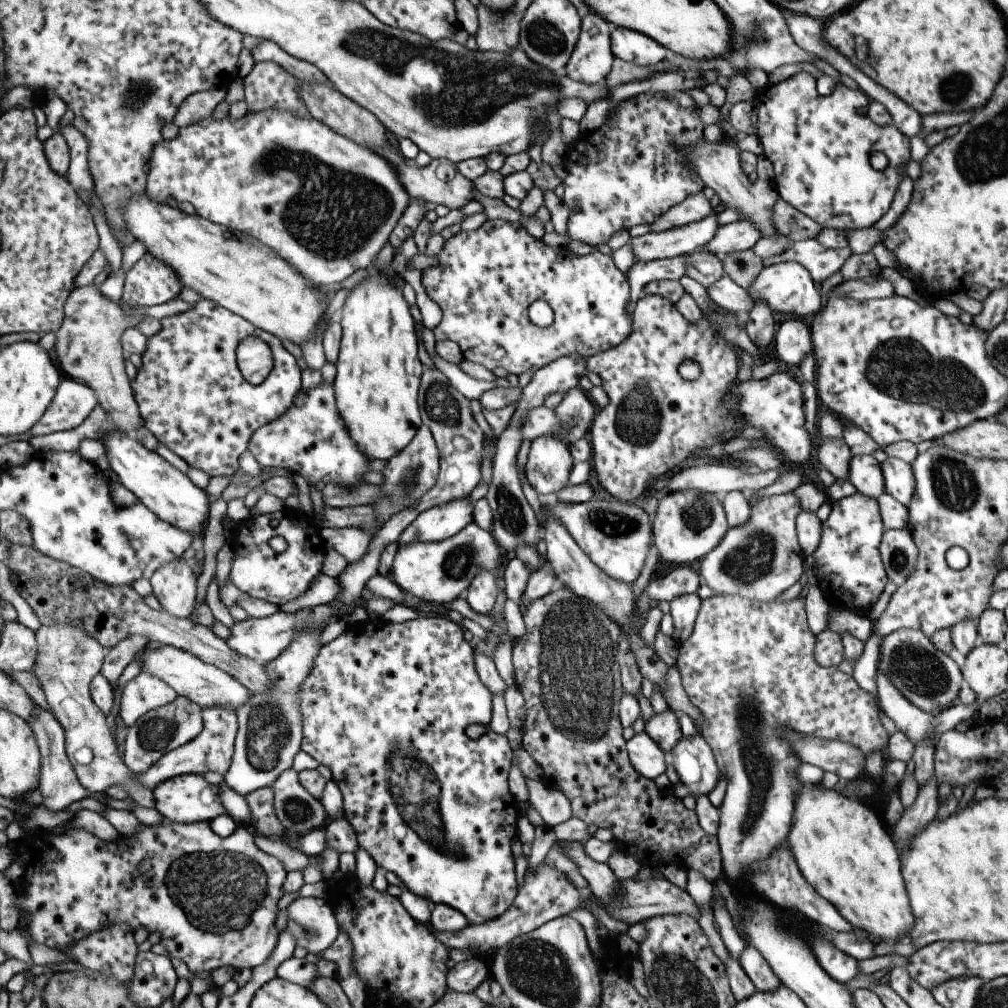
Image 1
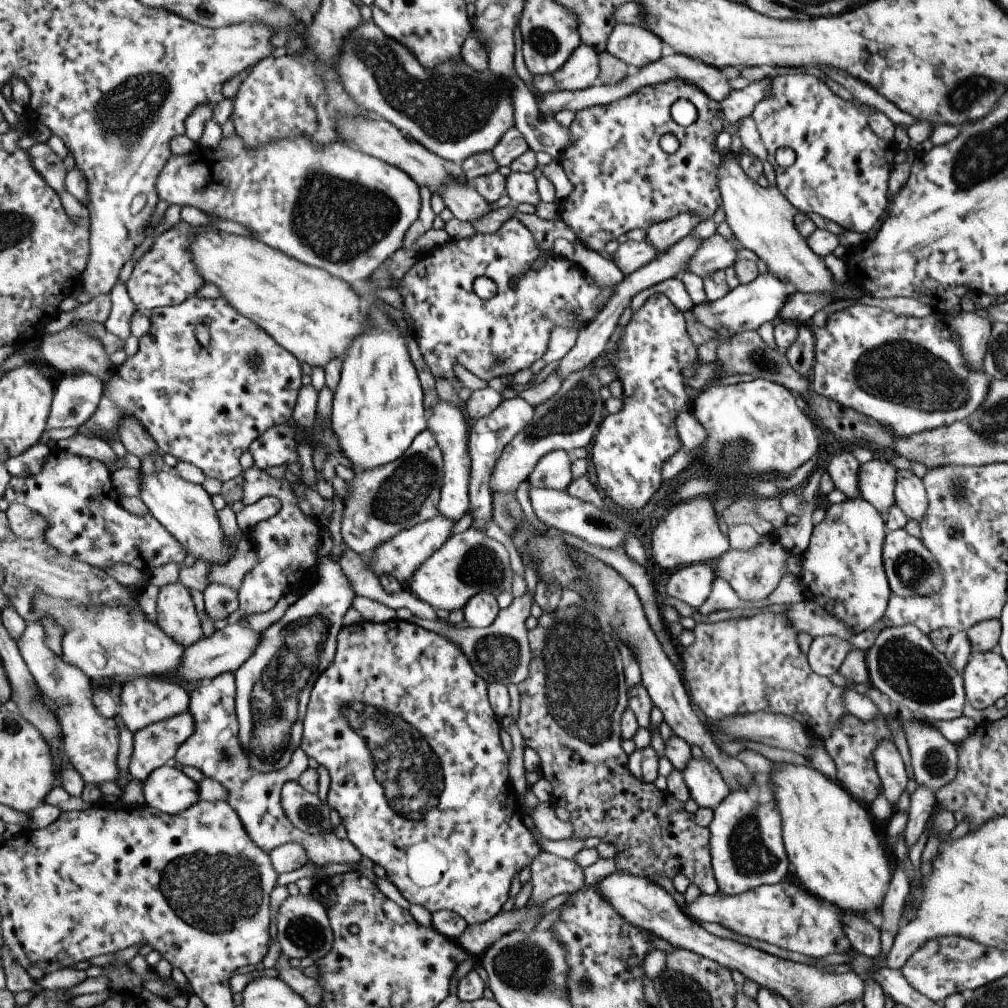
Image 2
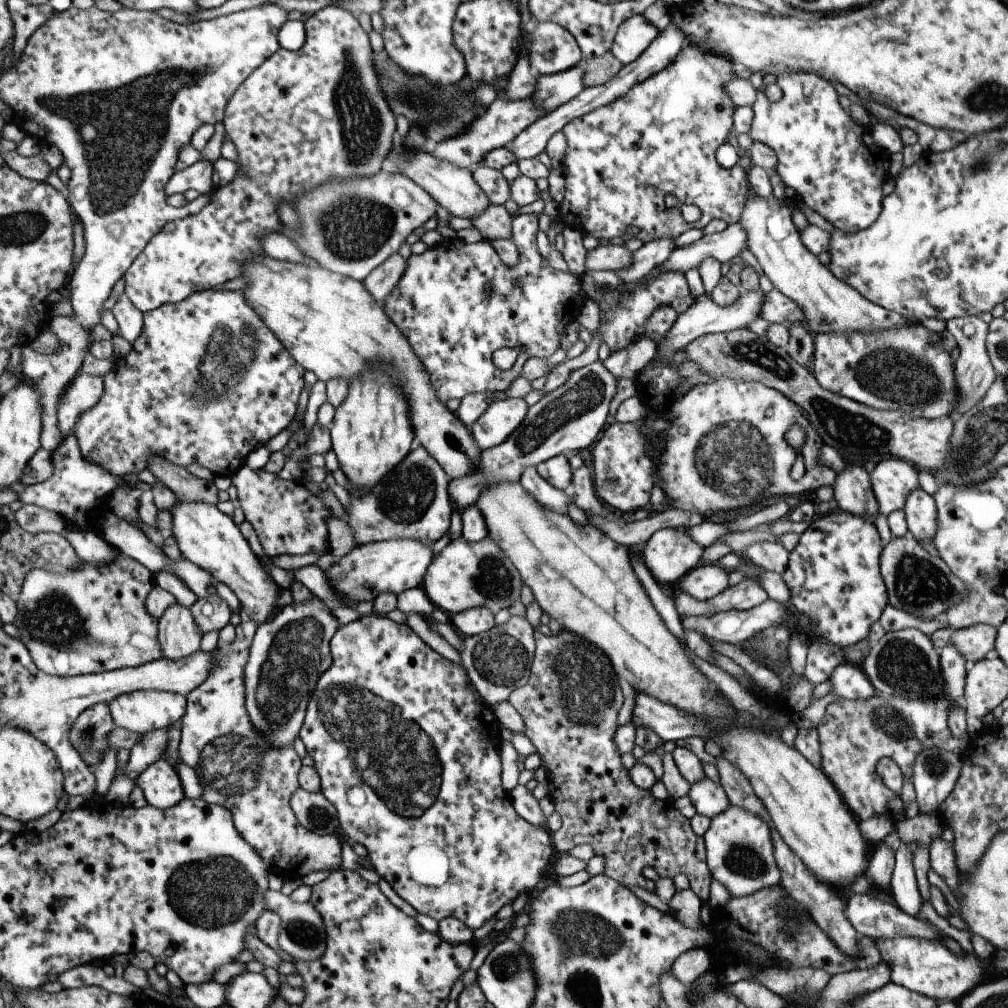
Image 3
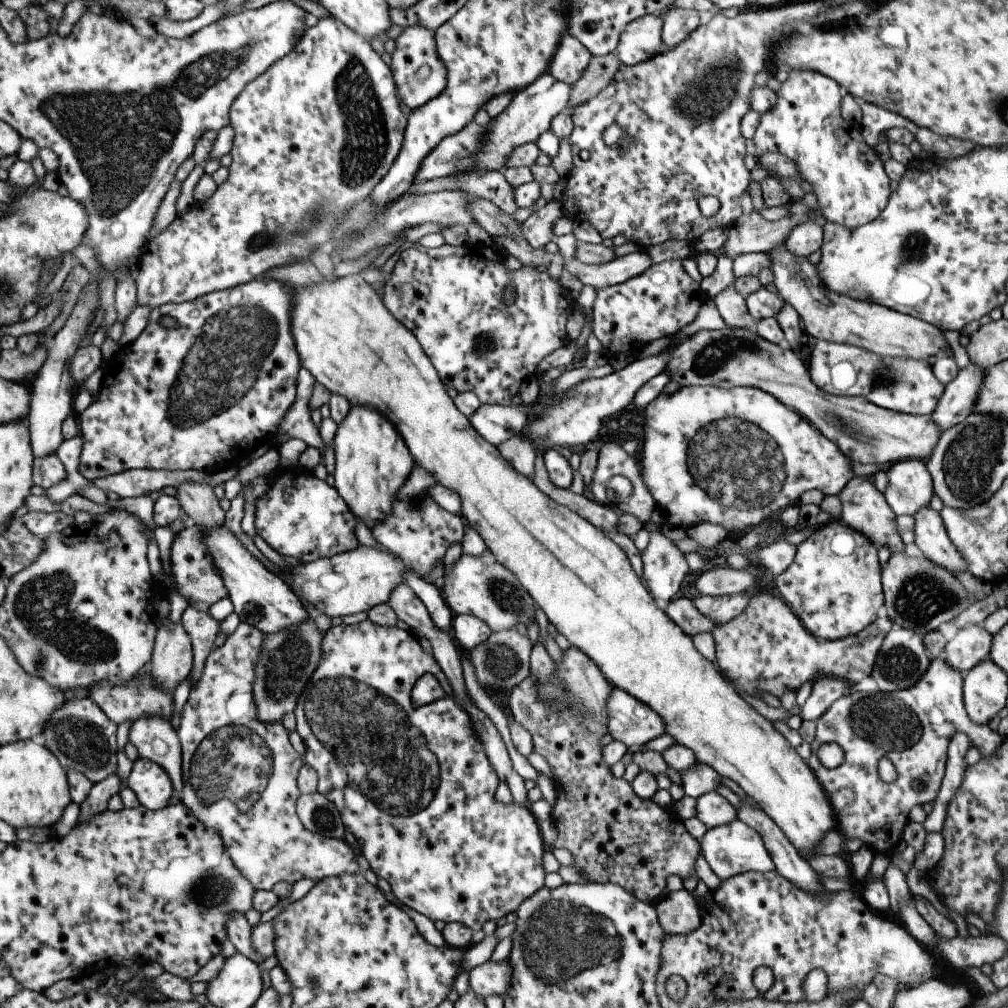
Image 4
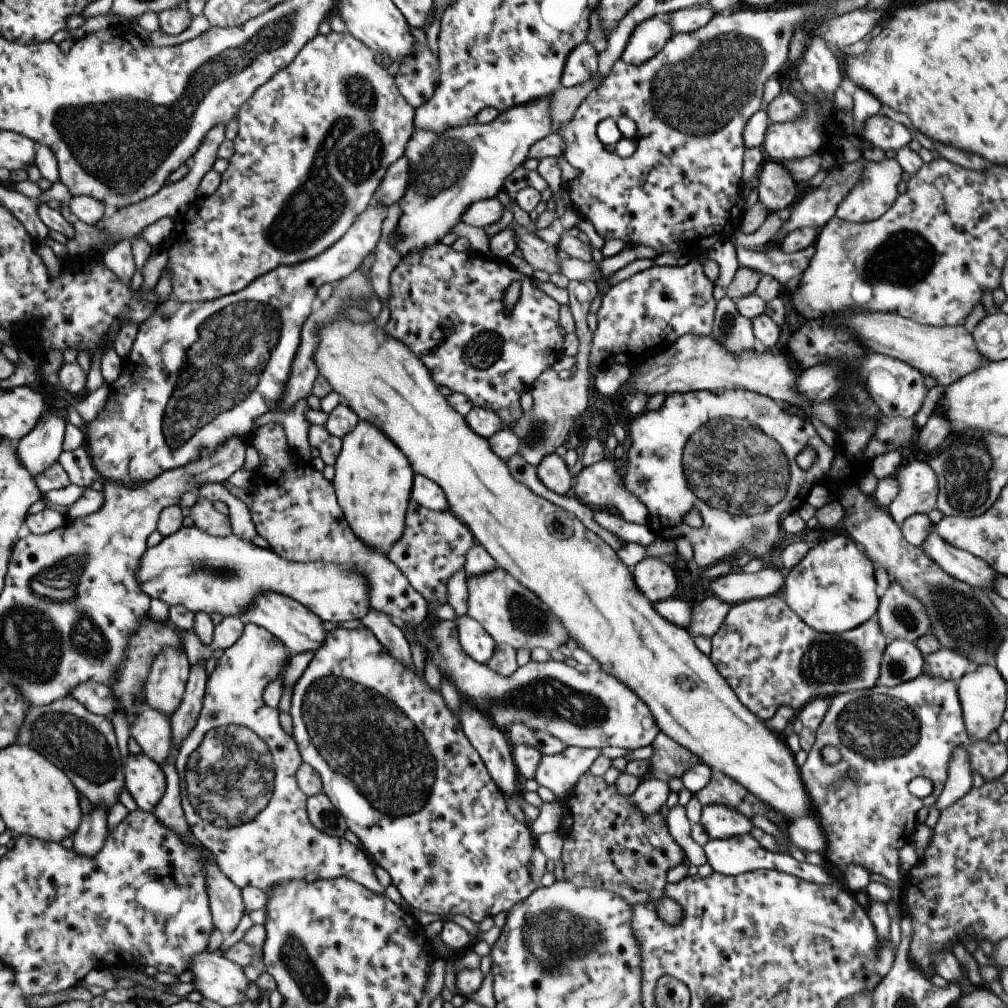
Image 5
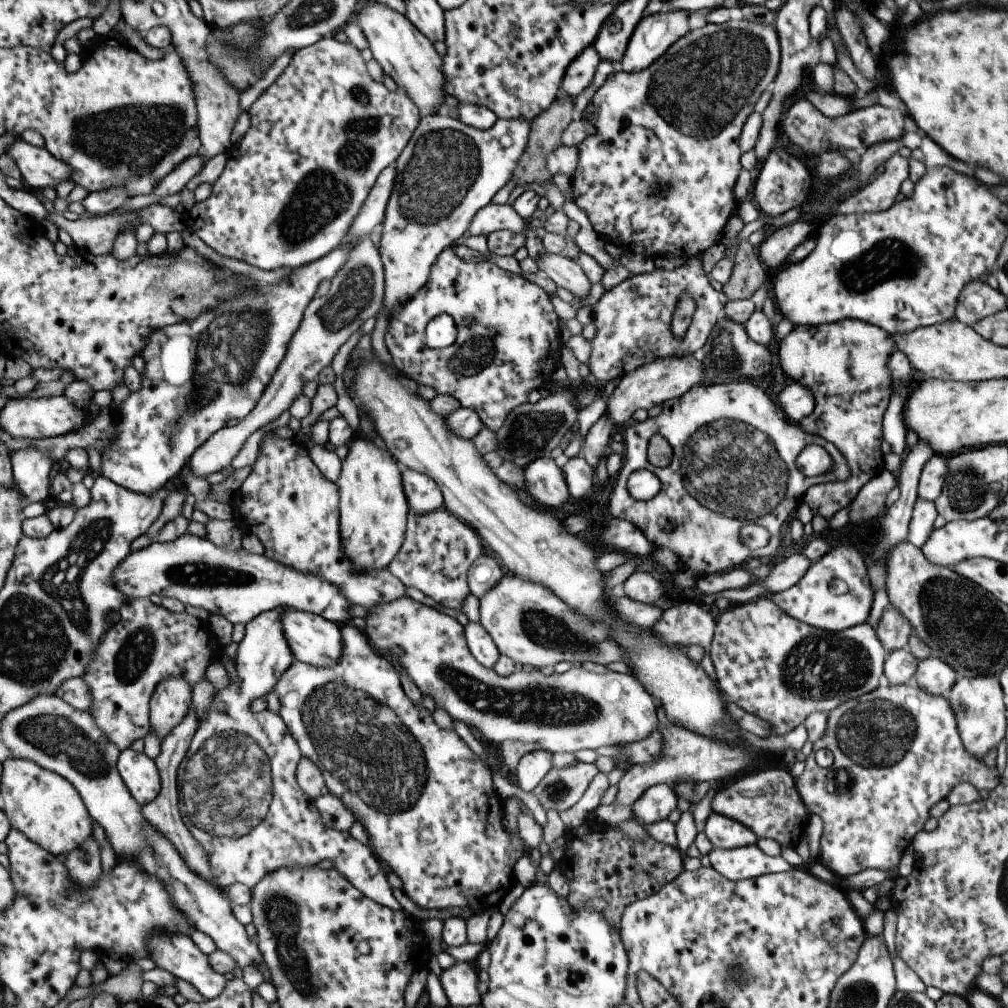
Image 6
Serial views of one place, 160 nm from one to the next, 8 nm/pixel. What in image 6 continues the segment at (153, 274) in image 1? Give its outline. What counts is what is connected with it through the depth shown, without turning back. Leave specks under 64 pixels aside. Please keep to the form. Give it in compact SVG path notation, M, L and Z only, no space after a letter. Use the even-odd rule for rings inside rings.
M332 36L323 38L316 45L295 53L275 82L268 88L263 87L264 91L248 110L250 127L239 144L237 156L233 154L229 158L223 175L214 182L213 194L209 196L209 200L196 203L187 214L187 228L195 232L201 241L213 251L223 257L237 259L265 271L275 271L281 268L297 269L312 264L346 242L347 234L353 228L353 222L364 209L365 202L368 201L369 194L372 193L380 175L401 157L422 120L419 116L419 106L409 98L409 94L398 89L395 92L387 90L387 86L383 82L373 80L367 62L363 60L361 51L357 49L351 42L339 42Z

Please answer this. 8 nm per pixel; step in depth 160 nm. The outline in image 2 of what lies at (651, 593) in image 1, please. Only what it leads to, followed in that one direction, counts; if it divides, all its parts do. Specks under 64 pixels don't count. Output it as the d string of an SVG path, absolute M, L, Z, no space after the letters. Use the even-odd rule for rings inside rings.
M695 563L669 573L665 592L698 609L709 596L716 574L711 563Z

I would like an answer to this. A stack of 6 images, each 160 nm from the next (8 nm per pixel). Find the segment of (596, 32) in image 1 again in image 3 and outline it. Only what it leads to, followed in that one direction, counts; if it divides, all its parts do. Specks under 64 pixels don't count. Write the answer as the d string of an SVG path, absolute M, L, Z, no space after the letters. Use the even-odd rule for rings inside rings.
M581 63L564 72L539 75L536 79L537 86L528 98L535 98L537 106L541 106L543 110L555 110L584 90L583 69Z

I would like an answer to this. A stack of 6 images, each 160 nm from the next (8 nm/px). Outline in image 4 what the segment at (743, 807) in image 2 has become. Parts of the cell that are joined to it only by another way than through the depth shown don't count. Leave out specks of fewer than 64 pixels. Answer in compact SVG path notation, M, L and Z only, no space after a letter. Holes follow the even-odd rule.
M738 819L709 828L698 842L701 856L719 881L750 871L759 874L774 871L774 864L765 851L760 835Z

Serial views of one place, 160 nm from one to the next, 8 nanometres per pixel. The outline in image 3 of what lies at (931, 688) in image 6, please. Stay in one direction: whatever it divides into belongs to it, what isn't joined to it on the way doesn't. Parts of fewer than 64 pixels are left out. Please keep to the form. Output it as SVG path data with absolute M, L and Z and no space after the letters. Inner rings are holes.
M975 624L955 630L949 638L949 644L963 656L965 662L978 662L994 648L996 629L985 624Z

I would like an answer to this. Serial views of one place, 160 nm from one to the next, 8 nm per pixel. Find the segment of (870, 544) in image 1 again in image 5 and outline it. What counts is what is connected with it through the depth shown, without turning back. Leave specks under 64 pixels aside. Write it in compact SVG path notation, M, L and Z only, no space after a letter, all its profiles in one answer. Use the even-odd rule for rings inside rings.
M848 536L822 537L818 544L805 554L796 566L785 572L780 596L793 610L793 613L806 625L819 634L841 634L864 624L876 615L879 597L875 593L877 588L874 567L871 560L865 556L861 548Z

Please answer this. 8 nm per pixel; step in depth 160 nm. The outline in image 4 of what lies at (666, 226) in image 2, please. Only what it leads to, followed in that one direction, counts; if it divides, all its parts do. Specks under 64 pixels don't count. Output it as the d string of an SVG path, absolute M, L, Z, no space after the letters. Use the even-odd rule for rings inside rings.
M643 249L597 266L581 263L575 258L563 260L563 270L575 276L581 285L594 288L622 284L643 274L651 265L652 261Z

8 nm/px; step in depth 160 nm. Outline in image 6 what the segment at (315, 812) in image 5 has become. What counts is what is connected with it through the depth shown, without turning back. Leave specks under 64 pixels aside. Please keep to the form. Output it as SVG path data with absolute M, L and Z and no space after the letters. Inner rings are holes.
M330 792L317 798L315 804L318 812L321 814L321 818L323 818L323 824L328 829L349 832L351 826L357 822L357 818L353 816L351 810L347 810L347 806L343 804L343 800L335 797Z

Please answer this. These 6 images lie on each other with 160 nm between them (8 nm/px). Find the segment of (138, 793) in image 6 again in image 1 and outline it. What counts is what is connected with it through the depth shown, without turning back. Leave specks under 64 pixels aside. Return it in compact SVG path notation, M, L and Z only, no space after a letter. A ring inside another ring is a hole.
M184 774L164 780L154 788L156 810L168 822L194 823L215 820L220 814L228 814L222 803L219 786L207 782L202 774Z

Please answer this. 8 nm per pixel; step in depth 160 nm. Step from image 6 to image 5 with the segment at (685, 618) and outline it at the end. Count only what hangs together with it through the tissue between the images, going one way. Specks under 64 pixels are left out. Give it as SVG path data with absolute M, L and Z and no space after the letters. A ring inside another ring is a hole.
M716 597L705 598L699 604L691 607L691 618L687 624L687 633L693 638L695 636L707 636L710 638L717 628L722 627L722 622L727 616L731 605L720 602Z

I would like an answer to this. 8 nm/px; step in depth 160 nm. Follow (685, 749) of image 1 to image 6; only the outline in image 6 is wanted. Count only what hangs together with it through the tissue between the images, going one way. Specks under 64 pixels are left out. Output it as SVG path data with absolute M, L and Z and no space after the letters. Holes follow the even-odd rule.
M705 810L703 834L712 848L739 848L739 846L755 845L757 837L749 828L745 828L731 818Z

